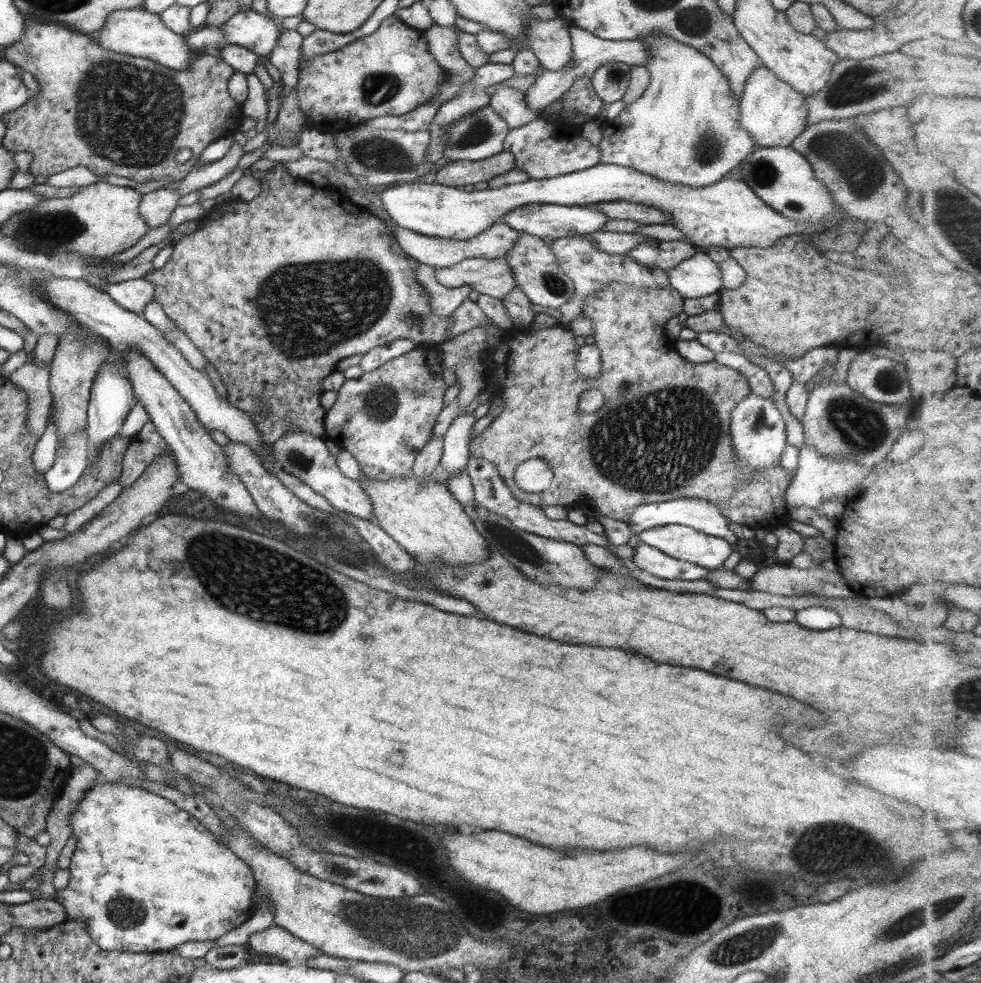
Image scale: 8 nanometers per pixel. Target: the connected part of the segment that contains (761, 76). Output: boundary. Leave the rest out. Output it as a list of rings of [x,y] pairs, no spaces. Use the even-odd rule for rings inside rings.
[[[754,68],[743,83],[738,100],[740,128],[748,132],[752,141],[761,147],[789,147],[791,141],[807,126],[804,97],[786,82],[780,81],[768,68]]]

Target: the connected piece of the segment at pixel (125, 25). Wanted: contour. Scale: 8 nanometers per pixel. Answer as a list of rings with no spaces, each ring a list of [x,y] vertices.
[[[143,8],[112,11],[107,15],[103,28],[91,36],[104,49],[136,58],[145,58],[173,70],[187,70],[191,60],[194,60],[194,56],[198,53],[188,47],[182,35],[168,29],[161,22],[159,15],[147,12]]]

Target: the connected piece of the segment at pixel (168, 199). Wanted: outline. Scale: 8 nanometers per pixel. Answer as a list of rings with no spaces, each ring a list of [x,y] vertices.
[[[165,187],[144,194],[139,203],[139,216],[151,229],[164,225],[168,222],[170,214],[178,207],[179,197],[173,189]]]

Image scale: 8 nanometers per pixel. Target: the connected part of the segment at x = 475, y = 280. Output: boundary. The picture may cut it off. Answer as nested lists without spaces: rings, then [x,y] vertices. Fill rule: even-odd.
[[[505,257],[499,260],[467,258],[449,268],[433,268],[433,272],[441,287],[457,289],[469,284],[475,292],[499,300],[515,287]]]

